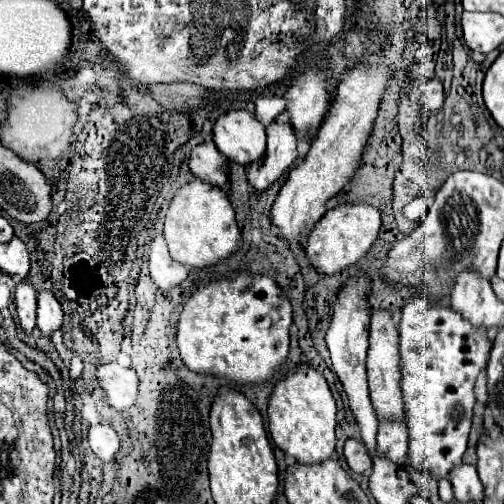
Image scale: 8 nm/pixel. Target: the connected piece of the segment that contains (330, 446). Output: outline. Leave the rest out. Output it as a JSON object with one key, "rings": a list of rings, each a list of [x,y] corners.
{"rings":[[[299,366],[273,388],[269,398],[269,432],[273,442],[299,464],[321,464],[335,454],[337,404],[325,378],[311,366]]]}

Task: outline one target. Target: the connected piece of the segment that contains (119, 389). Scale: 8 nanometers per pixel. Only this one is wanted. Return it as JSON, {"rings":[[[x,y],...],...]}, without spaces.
{"rings":[[[103,364],[97,368],[97,378],[115,410],[127,410],[135,404],[139,394],[139,376],[135,370],[119,364]]]}

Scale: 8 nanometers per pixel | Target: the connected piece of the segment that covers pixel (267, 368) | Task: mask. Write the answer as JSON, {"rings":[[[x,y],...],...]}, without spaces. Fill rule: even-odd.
{"rings":[[[237,274],[231,280],[209,282],[187,300],[177,324],[177,348],[183,364],[197,374],[225,376],[235,384],[257,386],[271,382],[277,370],[285,366],[289,354],[291,322],[291,304],[273,280],[259,274]]]}

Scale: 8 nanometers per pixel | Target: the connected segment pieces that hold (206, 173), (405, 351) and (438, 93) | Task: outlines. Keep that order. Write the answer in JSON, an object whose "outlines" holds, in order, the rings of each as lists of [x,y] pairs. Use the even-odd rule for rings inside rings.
{"outlines":[[[[213,142],[199,144],[191,152],[189,168],[191,168],[191,172],[193,172],[195,178],[205,180],[207,184],[219,186],[221,190],[229,192],[229,184],[223,182],[219,178],[219,174],[217,174],[217,172],[223,172],[223,168],[227,168],[227,160],[225,160],[225,156],[221,156],[221,152],[217,152],[217,148],[215,148]]],[[[423,296],[411,300],[401,312],[399,326],[399,352],[401,352],[401,388],[407,410],[407,430],[409,430],[409,458],[415,470],[431,474],[437,482],[447,478],[455,466],[461,464],[461,456],[467,450],[467,438],[473,418],[475,394],[473,386],[477,374],[485,368],[485,356],[489,352],[491,340],[485,332],[473,332],[471,324],[463,320],[451,308],[431,306]]],[[[437,78],[427,80],[421,86],[421,102],[427,110],[439,110],[445,102],[445,92],[443,92],[443,84]]]]}

